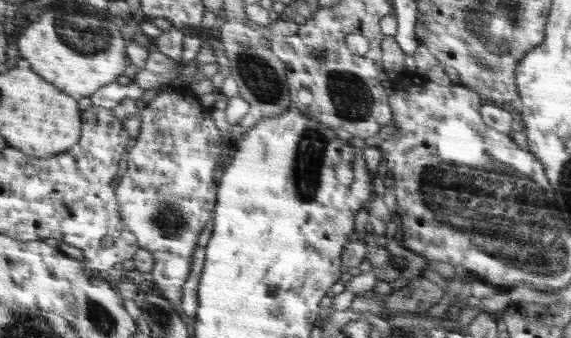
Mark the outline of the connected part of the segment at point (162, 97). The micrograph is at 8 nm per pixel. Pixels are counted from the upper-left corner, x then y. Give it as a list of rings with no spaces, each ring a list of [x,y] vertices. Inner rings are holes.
[[[189,85],[161,90],[145,109],[139,112],[141,130],[135,138],[135,146],[129,152],[127,172],[117,188],[118,212],[125,226],[131,230],[142,249],[152,254],[155,264],[151,276],[159,287],[160,295],[174,305],[179,305],[183,296],[183,287],[191,271],[193,250],[216,206],[217,185],[215,169],[221,164],[225,167],[231,160],[234,146],[228,145],[222,138],[219,128],[211,119],[211,109],[201,105],[199,95],[191,91]]]

